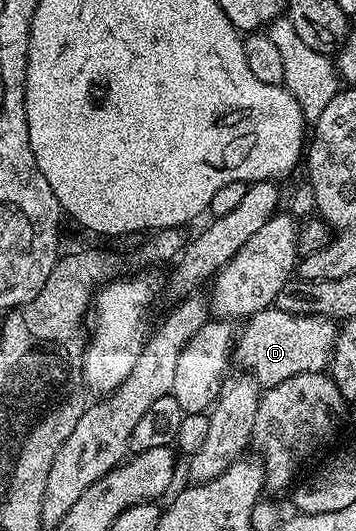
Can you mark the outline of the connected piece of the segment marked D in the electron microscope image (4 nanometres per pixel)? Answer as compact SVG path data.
M272 307L262 309L259 313L246 318L238 334L233 350L233 361L240 365L244 374L255 378L257 384L263 389L271 389L277 383L285 383L285 379L293 379L293 375L302 373L322 373L330 366L331 357L335 354L335 334L337 325L332 318L316 317L314 315L296 315L287 313L284 309Z

